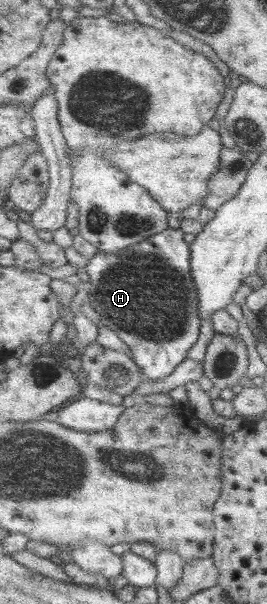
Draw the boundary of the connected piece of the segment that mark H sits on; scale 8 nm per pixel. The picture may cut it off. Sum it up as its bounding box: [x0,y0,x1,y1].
[85,227,201,381]

